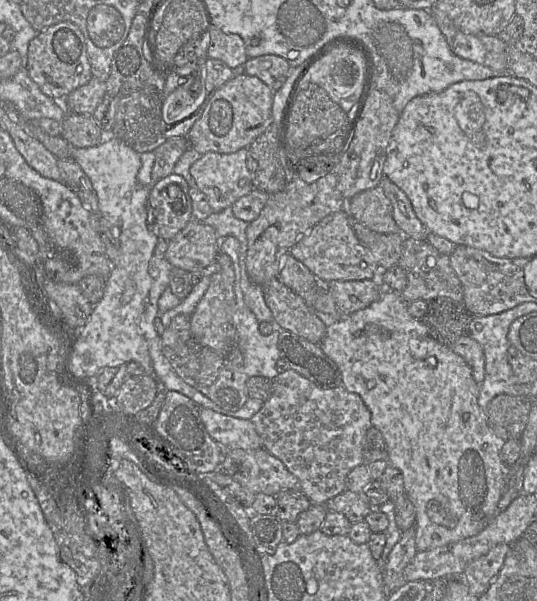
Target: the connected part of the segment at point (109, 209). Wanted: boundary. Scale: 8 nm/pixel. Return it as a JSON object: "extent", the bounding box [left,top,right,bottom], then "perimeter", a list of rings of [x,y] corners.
{"extent":[72,136,141,228],"perimeter":[[[113,136],[98,145],[72,148],[72,158],[81,166],[97,194],[101,215],[113,226],[121,228],[124,209],[129,205],[136,188],[137,174],[141,167],[140,154]]]}

